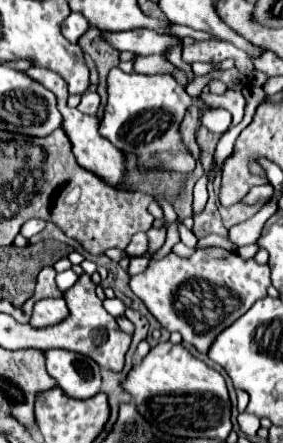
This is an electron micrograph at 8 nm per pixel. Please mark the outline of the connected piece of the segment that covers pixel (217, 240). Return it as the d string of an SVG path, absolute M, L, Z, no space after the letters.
M206 235L204 239L198 241L196 249L202 249L202 247L208 247L208 245L214 245L214 247L224 247L224 249L230 249L230 251L236 251L236 245L230 243L226 237L222 235Z

